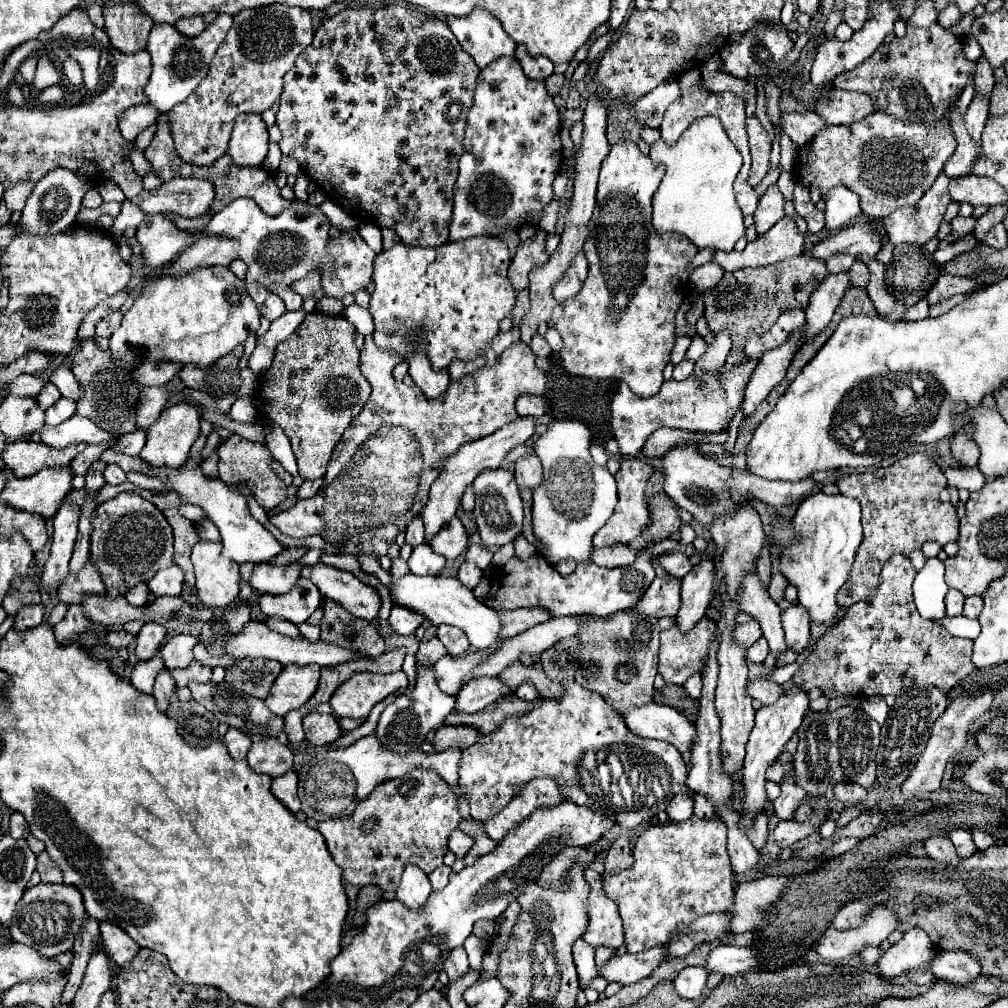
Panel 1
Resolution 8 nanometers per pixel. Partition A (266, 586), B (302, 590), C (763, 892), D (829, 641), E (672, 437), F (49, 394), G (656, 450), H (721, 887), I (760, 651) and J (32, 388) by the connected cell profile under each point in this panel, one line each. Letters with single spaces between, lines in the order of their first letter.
A
B
C
D
E G
F
H
I
J

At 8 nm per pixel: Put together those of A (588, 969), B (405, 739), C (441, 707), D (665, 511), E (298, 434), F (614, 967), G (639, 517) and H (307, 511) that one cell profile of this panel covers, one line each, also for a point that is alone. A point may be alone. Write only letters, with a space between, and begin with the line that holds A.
A
B C
D
E
F
G
H

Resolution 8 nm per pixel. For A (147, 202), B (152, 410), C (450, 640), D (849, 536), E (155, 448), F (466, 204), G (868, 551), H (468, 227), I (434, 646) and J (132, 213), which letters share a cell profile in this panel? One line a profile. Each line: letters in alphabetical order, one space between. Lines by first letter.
A
B
C
D
E
F H
G
I
J

